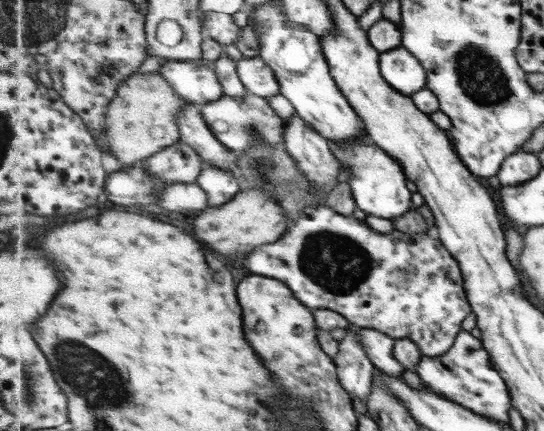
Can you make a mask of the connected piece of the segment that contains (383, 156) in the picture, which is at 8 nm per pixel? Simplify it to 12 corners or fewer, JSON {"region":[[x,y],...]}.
{"region":[[369,134],[332,142],[358,208],[412,209],[406,171]]}

